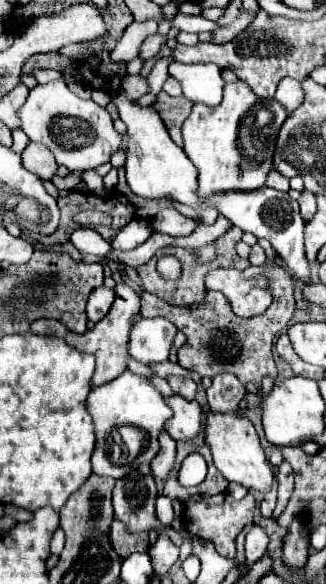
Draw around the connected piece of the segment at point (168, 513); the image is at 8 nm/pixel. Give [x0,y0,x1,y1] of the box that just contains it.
[156,479,174,525]

